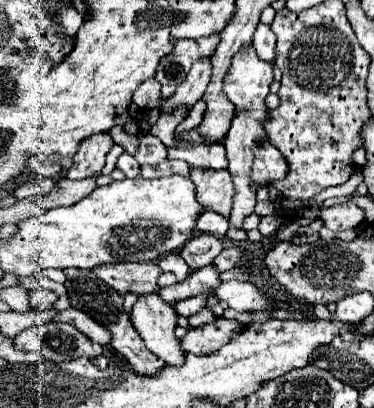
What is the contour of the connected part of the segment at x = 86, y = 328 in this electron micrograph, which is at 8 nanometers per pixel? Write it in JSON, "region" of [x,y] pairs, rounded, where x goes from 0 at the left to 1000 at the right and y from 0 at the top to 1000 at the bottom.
{"region":[[[184,752],[184,757],[163,762],[163,767],[152,767],[142,787],[147,787],[147,792],[184,792],[184,797],[206,801],[222,821],[233,821],[233,826],[238,826],[243,836],[254,836],[254,841],[270,841],[270,846],[291,846],[291,841],[297,841],[297,816],[291,816],[275,797],[265,797],[265,792],[249,787],[233,767],[206,762],[206,757],[195,757],[195,752]]]}

